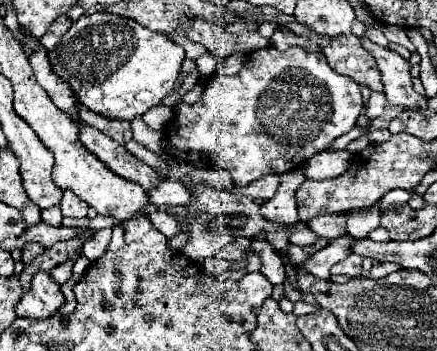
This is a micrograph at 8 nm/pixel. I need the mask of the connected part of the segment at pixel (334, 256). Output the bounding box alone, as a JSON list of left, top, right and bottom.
[297,234,351,280]

